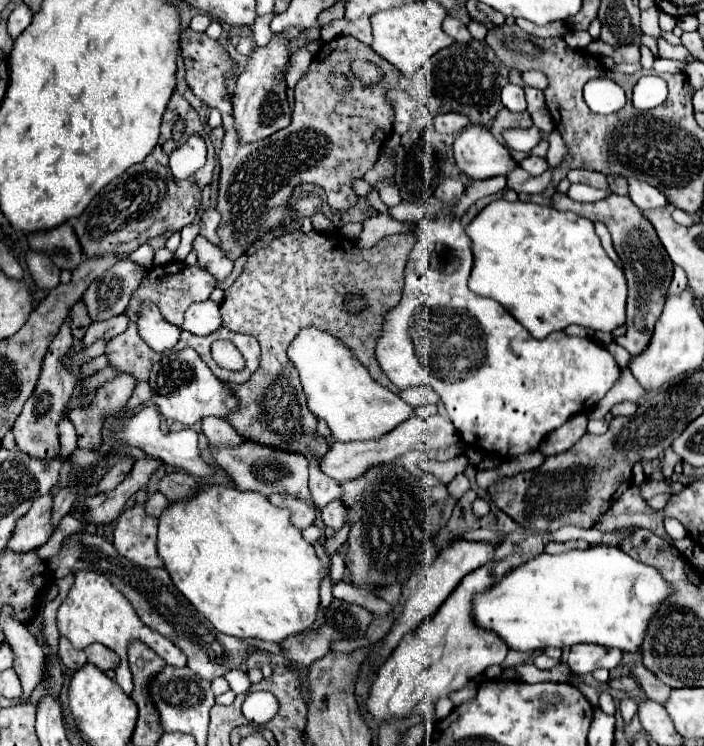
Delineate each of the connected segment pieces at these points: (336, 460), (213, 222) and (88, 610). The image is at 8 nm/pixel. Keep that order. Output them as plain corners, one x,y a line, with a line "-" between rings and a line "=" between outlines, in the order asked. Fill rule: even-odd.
435,414
427,420
411,416
401,426
397,426
395,430
385,434
383,438
367,440
367,442
347,442
347,444
333,442
331,450
321,460
321,470
335,480
339,480
339,478
343,478
343,480
361,478
369,468
373,468
381,462
393,462
397,456
401,456
409,450
435,450
435,448
445,448
453,442
459,442
459,434
457,434
453,422
445,414
=
205,208
201,212
201,236
205,236
209,242
213,244
219,244
219,238
217,238
217,226
219,226
219,220
221,216
215,212
215,208
=
87,570
75,572
73,586
57,610
57,630
79,650
87,648
93,642
99,642
99,644
111,648
113,652
117,652
121,658
121,664
115,670
115,680
123,688
123,692
127,692
129,696
133,690
133,677
128,666
127,644
131,640
145,642
171,666
187,666
187,656
183,654
183,650
179,650
171,640
155,634
147,626
143,626
143,622
139,620
139,616
135,614
135,610
127,602
127,598
123,598
123,594
119,594
111,586
111,582
107,582
107,578
103,578
103,574
95,574
95,572
87,572

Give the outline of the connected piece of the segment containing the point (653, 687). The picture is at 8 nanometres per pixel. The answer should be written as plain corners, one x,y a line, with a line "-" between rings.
637,660
637,662
631,666
631,674
639,680
639,684
641,684
643,692
647,694
647,698
651,698
651,700
655,700
655,702
659,702
659,704
663,704
663,702
667,700
671,688
669,688
667,684
663,684
651,670
647,670
647,668
641,664
641,660

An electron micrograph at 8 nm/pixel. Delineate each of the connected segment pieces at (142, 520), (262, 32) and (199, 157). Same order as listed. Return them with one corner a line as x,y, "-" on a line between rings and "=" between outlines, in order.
143,506
121,512
113,532
113,544
121,556
143,568
163,566
157,556
157,518
147,516
=
273,14
267,16
259,16
253,24
254,40
258,46
265,46
273,37
274,33
269,30
269,20
273,18
=
191,134
187,142
179,148
175,148
169,154
169,166
173,174
179,174
183,178
189,178
205,164
205,142
199,134

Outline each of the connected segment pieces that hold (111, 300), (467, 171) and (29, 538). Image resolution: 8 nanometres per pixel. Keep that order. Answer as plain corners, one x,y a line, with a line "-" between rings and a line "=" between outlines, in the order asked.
119,260
101,278
91,282
85,292
85,306
93,320
109,320
125,312
131,294
137,290
149,266
139,266
133,260
=
479,124
469,126
455,136
453,152
461,174
473,180
509,174
517,166
507,148
497,142
491,130
=
51,494
37,498
31,510
15,524
7,548
13,552
31,552
37,546
43,546
51,536
51,524
49,524
51,506
53,506

